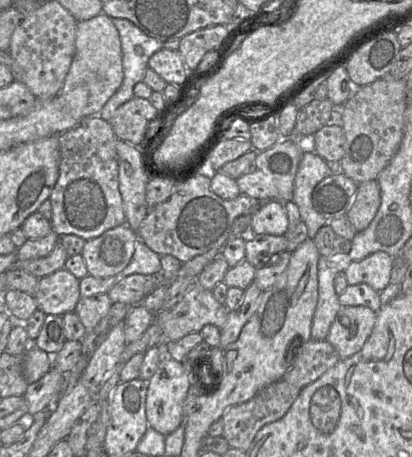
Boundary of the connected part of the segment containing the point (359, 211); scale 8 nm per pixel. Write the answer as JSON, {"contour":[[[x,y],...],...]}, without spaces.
{"contour":[[[377,180],[359,183],[346,217],[357,232],[368,227],[381,203]]]}

